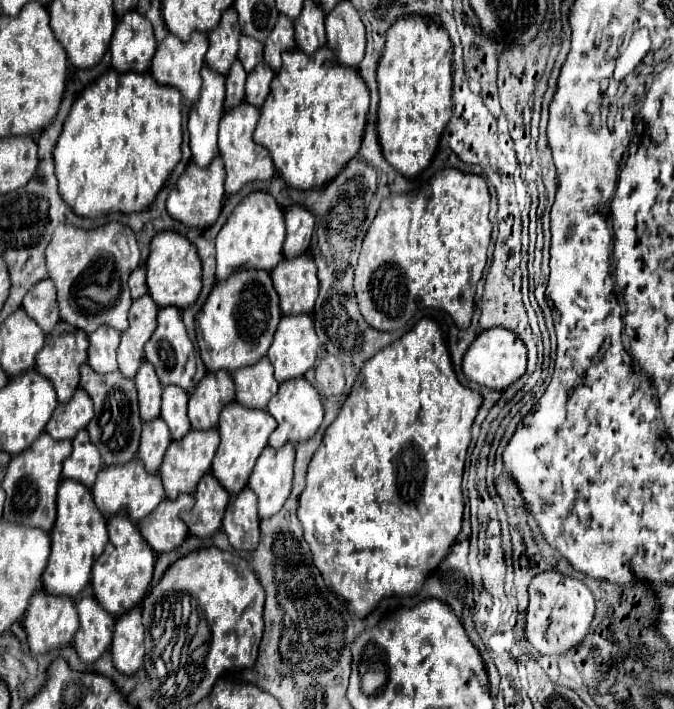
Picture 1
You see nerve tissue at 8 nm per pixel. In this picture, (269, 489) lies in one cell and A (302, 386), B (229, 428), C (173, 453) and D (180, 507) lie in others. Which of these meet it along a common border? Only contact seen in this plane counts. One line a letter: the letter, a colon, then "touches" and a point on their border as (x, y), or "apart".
A: touches (281, 446)
B: touches (254, 465)
C: apart
D: apart

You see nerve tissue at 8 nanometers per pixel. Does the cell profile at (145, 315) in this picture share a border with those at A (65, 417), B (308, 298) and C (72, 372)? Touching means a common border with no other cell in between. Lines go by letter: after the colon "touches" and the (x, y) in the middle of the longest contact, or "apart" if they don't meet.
A: apart
B: apart
C: apart

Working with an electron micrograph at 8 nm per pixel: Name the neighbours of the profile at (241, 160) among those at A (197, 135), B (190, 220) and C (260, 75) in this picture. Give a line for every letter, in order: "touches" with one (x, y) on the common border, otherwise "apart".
A: touches (217, 131)
B: touches (225, 173)
C: touches (251, 104)

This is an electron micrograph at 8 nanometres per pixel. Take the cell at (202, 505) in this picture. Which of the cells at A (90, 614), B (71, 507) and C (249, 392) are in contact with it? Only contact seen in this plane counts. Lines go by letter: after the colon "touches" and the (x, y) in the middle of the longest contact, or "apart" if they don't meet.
A: apart
B: apart
C: apart

